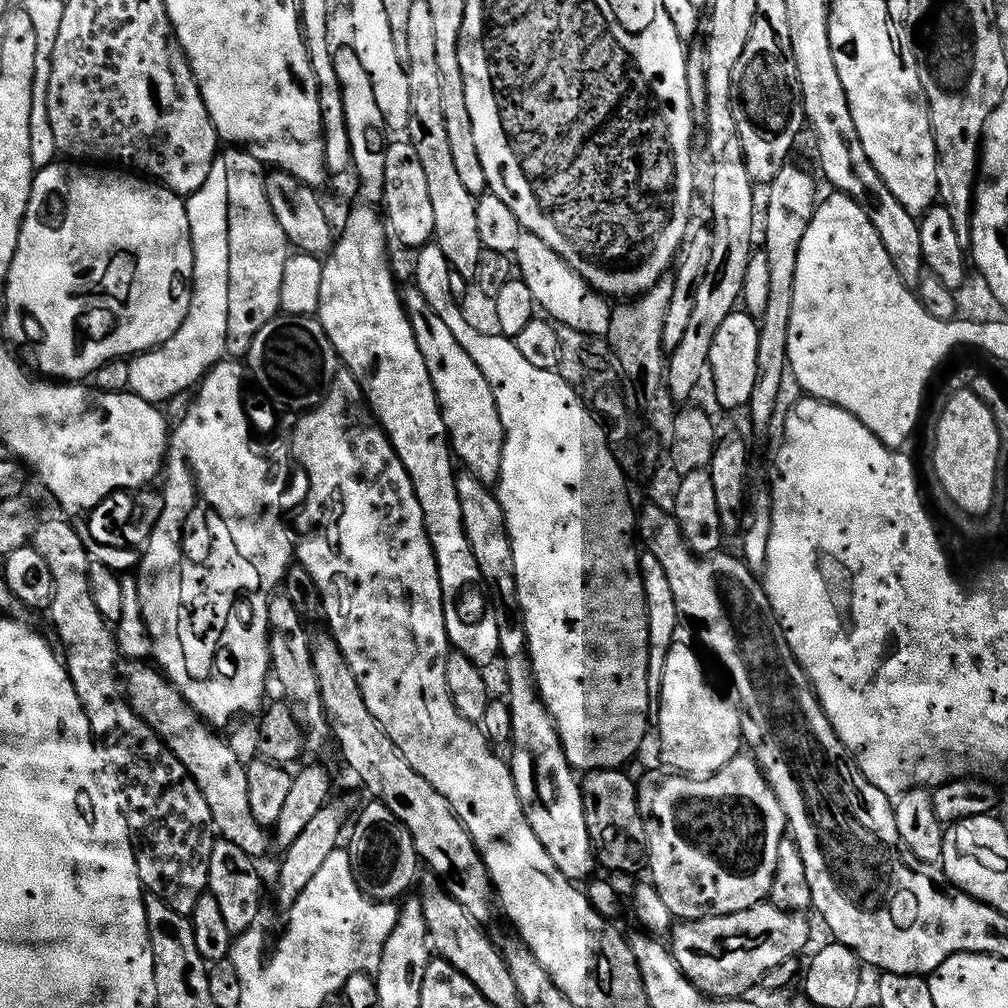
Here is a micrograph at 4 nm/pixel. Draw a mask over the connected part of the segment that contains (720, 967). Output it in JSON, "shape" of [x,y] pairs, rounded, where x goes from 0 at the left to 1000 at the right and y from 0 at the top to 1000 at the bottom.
{"shape":[[[764,895],[736,903],[732,907],[701,909],[695,913],[680,913],[672,916],[665,932],[665,943],[679,964],[680,970],[699,988],[712,992],[737,989],[750,975],[757,973],[776,954],[793,949],[802,937],[802,912],[798,907],[777,905]]]}

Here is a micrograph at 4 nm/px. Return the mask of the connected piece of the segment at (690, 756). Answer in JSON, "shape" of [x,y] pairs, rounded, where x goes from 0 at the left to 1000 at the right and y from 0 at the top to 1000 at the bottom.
{"shape":[[[672,637],[667,640],[661,653],[659,672],[657,673],[657,692],[655,693],[655,758],[664,767],[673,770],[685,770],[691,774],[699,774],[716,760],[720,760],[728,751],[735,749],[738,725],[734,719],[736,706],[733,701],[714,702],[714,694],[708,684],[702,680],[698,672],[698,663],[690,652],[690,647],[683,639]]]}

